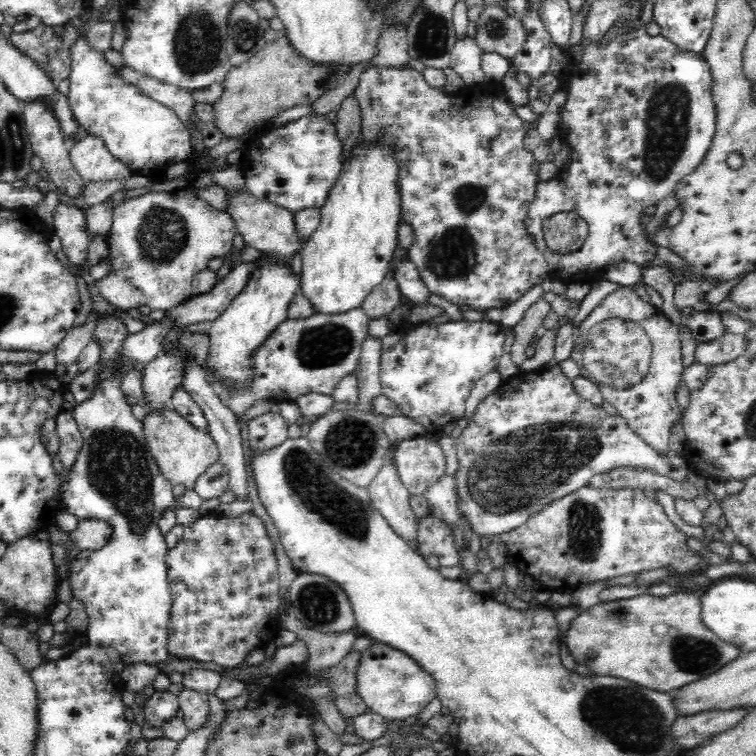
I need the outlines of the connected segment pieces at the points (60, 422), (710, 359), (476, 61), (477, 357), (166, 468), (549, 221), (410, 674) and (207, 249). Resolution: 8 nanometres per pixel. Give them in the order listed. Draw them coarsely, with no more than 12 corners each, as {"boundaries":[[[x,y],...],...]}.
{"boundaries":[[[70,412],[57,415],[58,458],[63,473],[73,466],[83,446]],[[744,334],[698,342],[695,360],[716,366],[746,350]],[[470,36],[457,40],[450,67],[466,85],[485,82],[483,53]],[[488,320],[417,324],[380,356],[382,395],[438,433],[502,356]],[[173,409],[142,422],[150,455],[174,486],[194,489],[219,460],[209,431]],[[576,212],[544,220],[544,238],[556,254],[580,250],[588,225]],[[376,641],[355,689],[368,712],[410,718],[436,698],[433,676]],[[192,189],[113,210],[112,270],[127,311],[170,310],[231,252],[236,222]]]}

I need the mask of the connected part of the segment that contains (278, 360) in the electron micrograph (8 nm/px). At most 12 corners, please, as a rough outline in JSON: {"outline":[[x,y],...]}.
{"outline":[[287,318],[254,356],[252,389],[207,373],[238,418],[263,398],[331,396],[356,371],[370,320]]}

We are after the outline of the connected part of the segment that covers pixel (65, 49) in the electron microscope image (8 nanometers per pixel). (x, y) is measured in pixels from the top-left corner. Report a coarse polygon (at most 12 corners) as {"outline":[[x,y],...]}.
{"outline":[[40,23],[10,34],[22,54],[34,59],[64,90],[70,76],[70,46],[80,30]]}

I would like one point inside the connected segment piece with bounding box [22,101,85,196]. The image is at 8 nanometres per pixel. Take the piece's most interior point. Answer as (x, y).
(46, 138)

